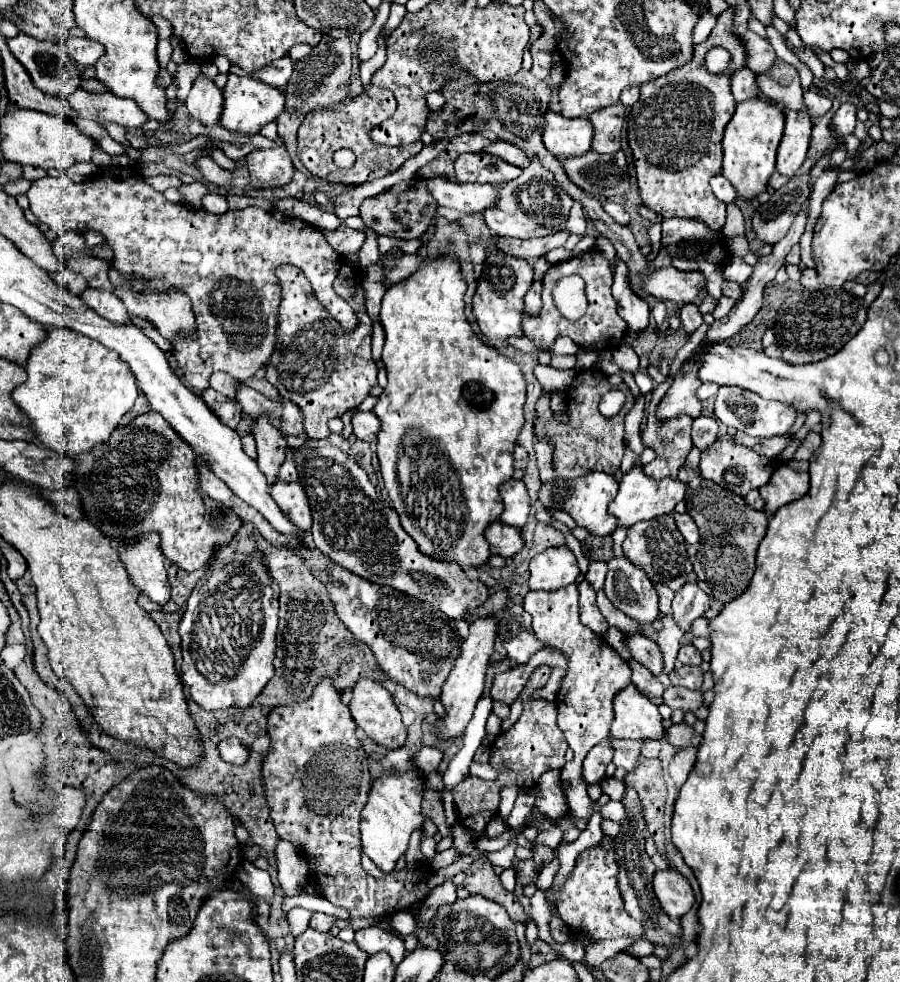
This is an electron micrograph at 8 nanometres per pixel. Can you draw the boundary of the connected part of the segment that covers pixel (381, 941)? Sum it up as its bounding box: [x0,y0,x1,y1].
[355,926,405,966]

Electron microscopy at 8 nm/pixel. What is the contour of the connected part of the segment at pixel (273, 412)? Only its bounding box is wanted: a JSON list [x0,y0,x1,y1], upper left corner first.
[235,384,281,428]

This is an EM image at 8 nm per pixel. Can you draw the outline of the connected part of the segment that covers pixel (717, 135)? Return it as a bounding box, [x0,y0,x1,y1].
[627,8,747,232]

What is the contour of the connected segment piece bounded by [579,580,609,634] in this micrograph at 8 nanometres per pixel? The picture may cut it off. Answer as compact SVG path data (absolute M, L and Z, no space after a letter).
M587 580L579 582L579 614L581 614L581 622L585 626L589 626L591 630L595 630L597 634L607 632L609 624L603 618L603 614L599 612L597 600L595 600L595 590Z

